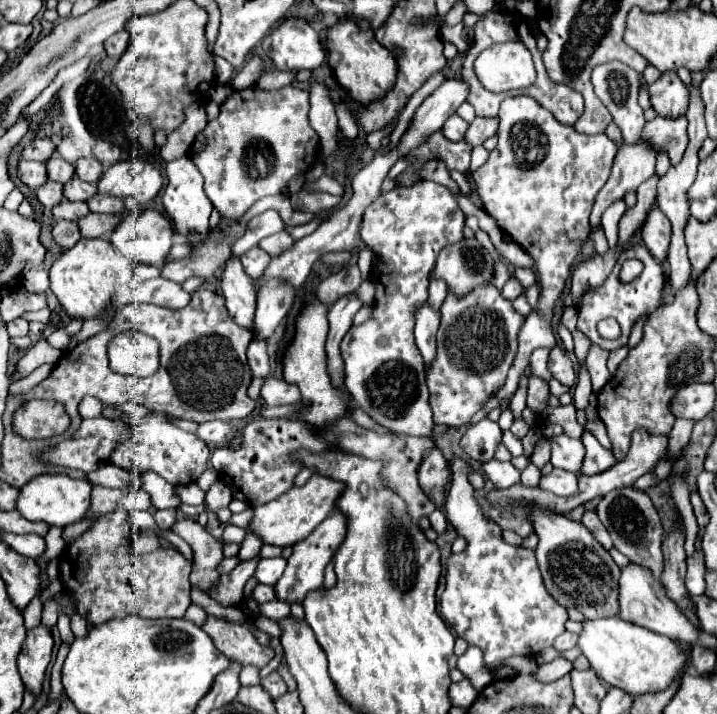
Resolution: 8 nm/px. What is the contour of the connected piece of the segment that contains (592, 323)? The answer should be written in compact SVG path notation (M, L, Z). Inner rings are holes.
M632 245L632 247L628 247L628 249L624 249L624 251L620 253L620 257L618 257L618 261L616 261L616 265L614 265L610 277L606 279L606 283L604 283L602 287L594 289L592 293L588 293L588 295L582 299L582 307L580 307L580 315L578 315L578 329L580 329L592 343L596 343L596 345L600 345L600 347L604 347L604 349L608 349L608 351L612 351L612 349L616 349L616 347L622 347L622 339L628 339L630 329L632 329L632 325L636 323L636 319L638 319L640 315L644 315L644 313L656 311L656 309L662 305L662 287L664 287L664 267L650 255L650 251L646 249L646 245ZM632 257L636 257L636 259L640 259L640 261L644 263L644 271L642 271L642 275L638 275L634 281L622 283L622 281L618 279L620 267L622 267L622 263L624 263L626 259L632 259ZM606 317L614 317L614 319L620 323L620 327L622 327L622 337L620 337L620 339L616 339L616 341L606 341L606 339L602 339L602 337L598 335L596 325L598 325L598 321L602 321L602 319L606 319Z

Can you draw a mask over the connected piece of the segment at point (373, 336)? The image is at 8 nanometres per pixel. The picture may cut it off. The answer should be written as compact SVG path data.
M418 181L412 187L394 187L392 191L382 193L364 211L362 239L370 243L380 259L376 261L370 277L376 285L376 305L372 317L360 327L352 327L340 343L340 353L344 359L344 387L352 393L356 405L360 405L372 419L400 435L430 435L432 411L428 403L424 359L414 343L414 309L428 299L428 277L434 269L436 257L442 247L462 239L462 227L464 213L460 211L454 195L448 187L434 181Z

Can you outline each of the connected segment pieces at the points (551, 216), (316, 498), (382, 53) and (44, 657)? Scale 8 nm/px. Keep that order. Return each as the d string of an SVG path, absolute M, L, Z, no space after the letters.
M506 97L500 105L500 127L498 127L498 145L496 149L490 151L490 159L472 173L476 193L486 209L488 215L492 215L498 223L498 227L506 233L508 239L518 243L532 259L534 259L534 273L542 283L542 293L538 299L536 311L532 311L522 329L520 329L520 347L518 355L514 359L514 365L508 373L506 385L496 393L496 398L509 398L516 393L520 377L524 375L528 363L530 363L530 353L538 347L554 347L556 337L552 333L552 315L554 315L554 305L562 297L562 291L566 287L566 279L570 277L574 259L582 251L582 245L588 241L590 235L590 225L588 217L594 205L594 199L598 191L604 187L606 179L610 177L612 161L618 153L618 145L608 139L604 133L600 135L580 135L574 127L562 125L554 119L554 115L538 101L532 97Z
M312 475L304 487L292 487L290 491L282 493L282 497L262 507L254 507L254 519L246 527L246 533L258 535L264 545L276 545L276 547L294 545L306 539L334 511L334 501L342 493L342 487L344 485L340 481Z
M342 21L328 31L328 63L338 79L338 83L348 91L350 99L358 103L370 103L370 99L378 99L378 95L386 95L390 87L394 87L396 75L396 59L394 55L382 47L372 31L360 31L354 21Z
M40 623L34 629L26 631L26 643L22 645L22 651L18 655L18 671L24 685L34 695L40 695L44 671L52 655L52 645L54 645L52 633L46 625Z

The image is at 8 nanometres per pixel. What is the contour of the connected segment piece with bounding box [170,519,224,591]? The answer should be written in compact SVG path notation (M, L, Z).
M178 519L172 533L180 535L194 549L194 567L190 575L190 583L208 591L218 581L218 571L214 569L214 561L222 561L222 541L214 539L192 519Z

